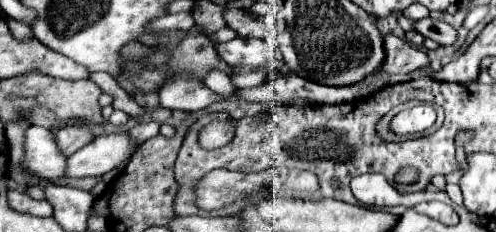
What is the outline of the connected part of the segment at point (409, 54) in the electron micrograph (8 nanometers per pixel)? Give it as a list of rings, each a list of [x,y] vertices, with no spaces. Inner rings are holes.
[[[385,35],[385,63],[383,63],[385,73],[389,75],[409,73],[427,65],[429,65],[429,57],[425,51],[409,45],[407,41],[395,35]]]

